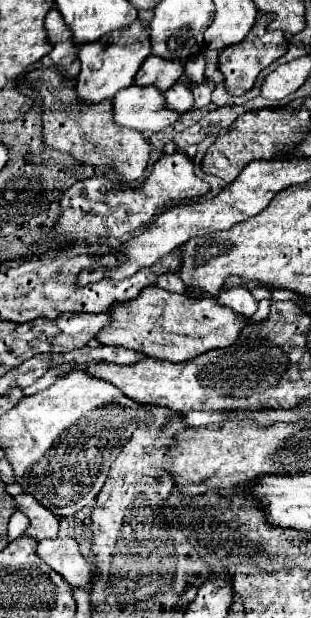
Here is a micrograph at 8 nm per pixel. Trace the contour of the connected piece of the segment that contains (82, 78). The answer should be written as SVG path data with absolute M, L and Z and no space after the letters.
M138 20L122 32L110 32L110 36L102 36L102 40L96 40L94 44L82 44L78 52L80 74L74 86L76 98L86 104L98 104L100 100L114 98L116 92L134 84L134 76L146 56L150 56L150 36Z

